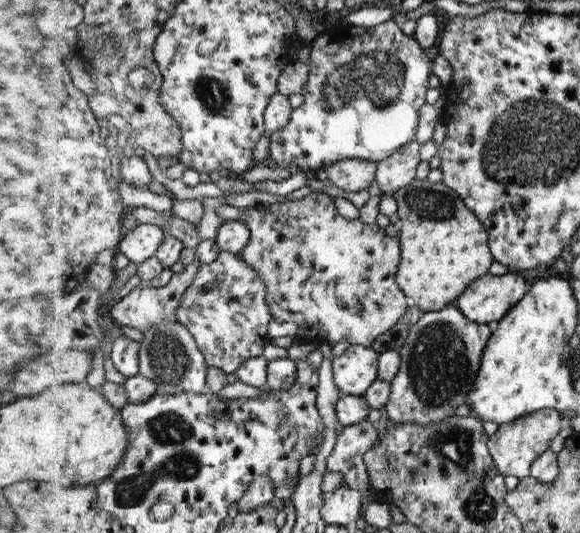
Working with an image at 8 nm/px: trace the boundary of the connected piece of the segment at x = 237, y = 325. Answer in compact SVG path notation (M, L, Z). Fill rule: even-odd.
M222 251L215 262L201 264L194 283L178 308L178 320L195 335L210 367L222 368L229 374L237 373L240 366L250 358L262 357L268 340L271 340L270 324L274 321L274 314L268 301L266 280L260 275L260 270L252 267L242 256Z

